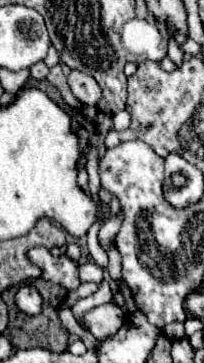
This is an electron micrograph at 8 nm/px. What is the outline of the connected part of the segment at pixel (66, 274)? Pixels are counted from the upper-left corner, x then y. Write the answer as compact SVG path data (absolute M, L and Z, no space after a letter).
M33 246L27 252L27 258L41 268L41 278L61 284L67 290L75 290L79 286L79 274L77 264L67 256L53 256L49 248Z

